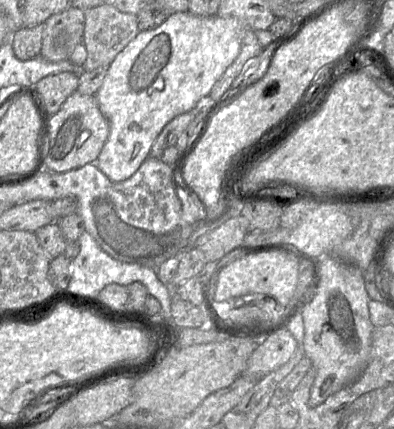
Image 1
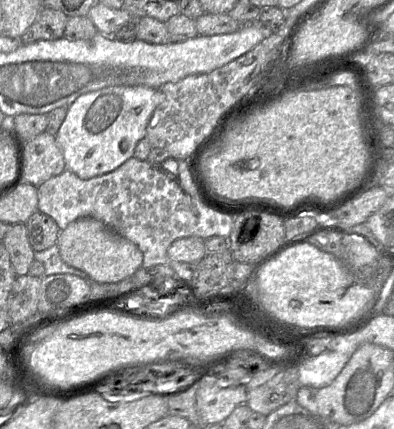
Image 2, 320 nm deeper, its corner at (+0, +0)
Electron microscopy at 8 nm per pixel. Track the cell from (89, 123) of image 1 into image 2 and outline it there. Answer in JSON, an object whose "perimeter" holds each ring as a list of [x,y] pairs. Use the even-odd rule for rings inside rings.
{"perimeter":[[[44,131],[26,142],[22,154],[22,181],[36,187],[66,170],[55,135]]]}

